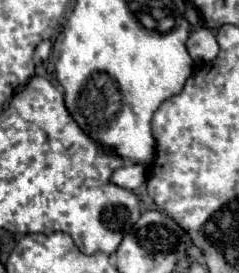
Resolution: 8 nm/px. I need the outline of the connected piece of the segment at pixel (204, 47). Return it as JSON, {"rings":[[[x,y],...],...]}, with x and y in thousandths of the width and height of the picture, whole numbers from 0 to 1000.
{"rings":[[[833,103],[824,117],[799,117],[774,168],[816,234],[883,227],[916,198],[916,161],[874,103]]]}

